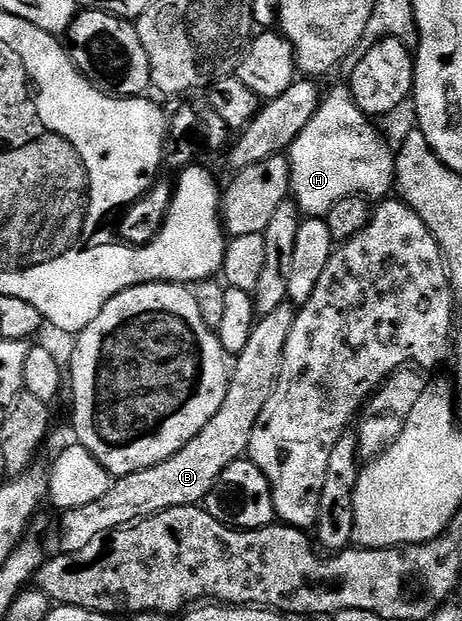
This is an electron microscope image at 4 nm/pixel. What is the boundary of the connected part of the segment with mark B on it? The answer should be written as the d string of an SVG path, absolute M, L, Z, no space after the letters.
M289 302L278 305L274 313L259 316L250 333L250 341L246 341L246 349L235 356L234 370L228 376L228 392L226 401L222 401L222 409L214 413L211 421L181 451L166 461L129 475L121 475L103 497L98 497L98 501L90 501L90 505L63 512L59 516L59 550L78 553L78 549L90 545L94 537L118 527L127 527L166 509L203 504L204 498L210 489L214 489L218 477L222 477L228 466L247 456L254 425L258 425L258 417L262 417L262 409L266 409L266 401L270 401L280 379L286 337L290 337L295 320L296 311Z

